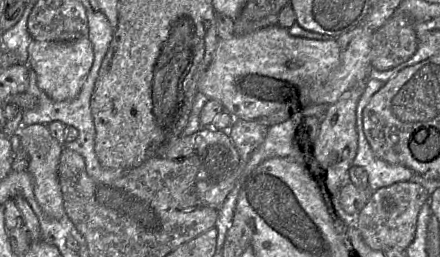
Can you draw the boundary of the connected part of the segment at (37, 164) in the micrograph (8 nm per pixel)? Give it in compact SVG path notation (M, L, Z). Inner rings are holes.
M45 124L23 126L17 132L17 136L18 145L20 145L30 157L27 171L32 177L34 194L39 205L49 217L61 219L64 215L67 215L58 178L58 165L63 152L63 145L52 137Z

